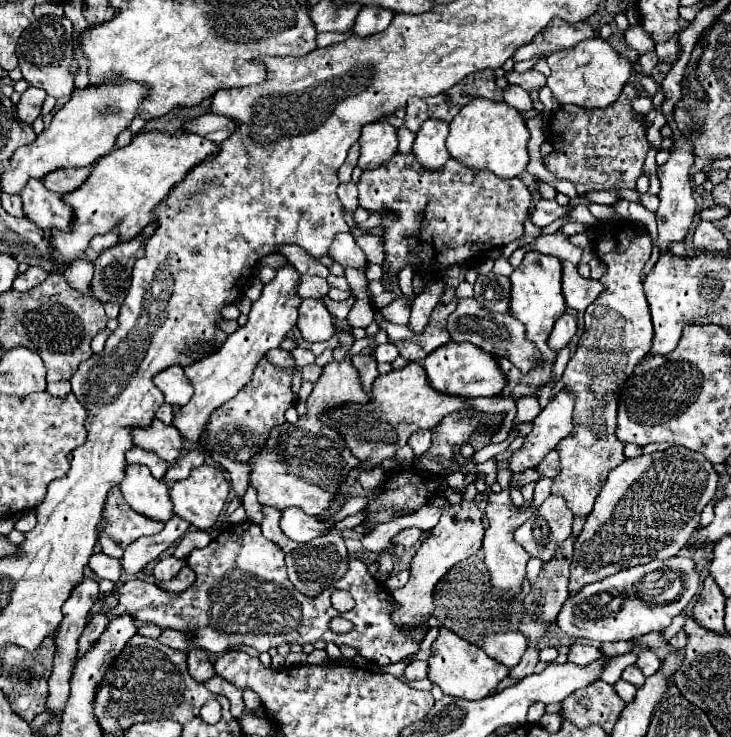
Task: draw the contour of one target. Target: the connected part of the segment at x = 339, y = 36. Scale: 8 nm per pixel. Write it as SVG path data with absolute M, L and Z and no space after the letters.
M351 30L345 33L320 33L316 37L317 47L325 48L331 44L342 42L352 34Z

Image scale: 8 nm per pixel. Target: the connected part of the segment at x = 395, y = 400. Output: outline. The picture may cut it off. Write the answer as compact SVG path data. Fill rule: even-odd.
M413 361L403 369L393 369L385 375L377 375L371 387L373 399L365 405L359 403L343 403L331 409L321 411L319 419L323 425L335 429L349 451L361 461L371 465L381 465L385 459L395 457L397 449L401 449L409 435L417 429L433 429L439 421L453 413L465 411L465 399L443 395L435 391L425 377L425 369L421 363Z

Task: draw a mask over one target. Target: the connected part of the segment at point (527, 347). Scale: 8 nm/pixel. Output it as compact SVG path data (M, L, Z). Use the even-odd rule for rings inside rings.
M461 299L457 303L457 309L447 319L447 331L449 331L451 339L457 343L469 341L469 343L485 349L491 355L511 359L513 365L517 365L521 371L529 371L539 359L539 351L535 349L535 345L531 341L525 339L525 329L523 329L523 325L517 325L517 323L519 321L513 315L501 315L501 313L487 311L487 309L479 307L479 303L475 299Z

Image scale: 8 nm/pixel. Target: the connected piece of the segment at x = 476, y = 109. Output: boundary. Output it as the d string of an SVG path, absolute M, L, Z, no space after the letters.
M475 97L465 107L461 107L457 117L449 123L447 149L451 157L469 167L489 169L501 179L511 179L523 173L529 163L529 137L531 133L527 129L527 121L519 109L507 105L505 101L497 103L485 97Z

